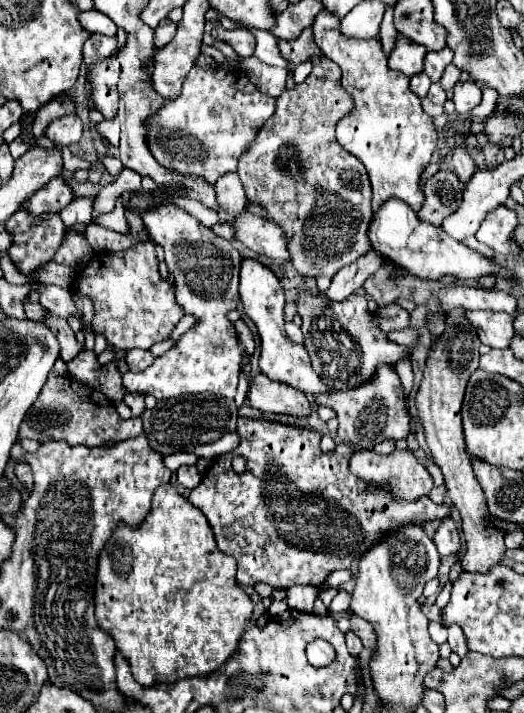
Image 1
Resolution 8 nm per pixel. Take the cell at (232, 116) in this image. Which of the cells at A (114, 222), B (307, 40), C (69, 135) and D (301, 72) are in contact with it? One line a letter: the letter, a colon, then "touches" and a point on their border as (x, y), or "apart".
A: apart
B: apart
C: apart
D: apart

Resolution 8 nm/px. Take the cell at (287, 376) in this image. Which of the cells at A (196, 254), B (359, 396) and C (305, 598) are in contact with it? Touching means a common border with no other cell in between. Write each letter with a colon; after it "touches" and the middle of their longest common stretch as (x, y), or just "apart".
A: touches (239, 279)
B: touches (324, 392)
C: apart

